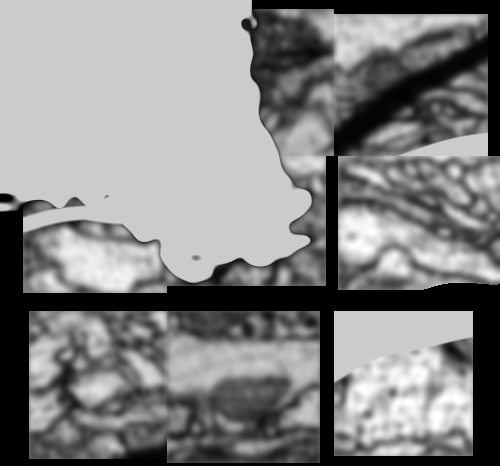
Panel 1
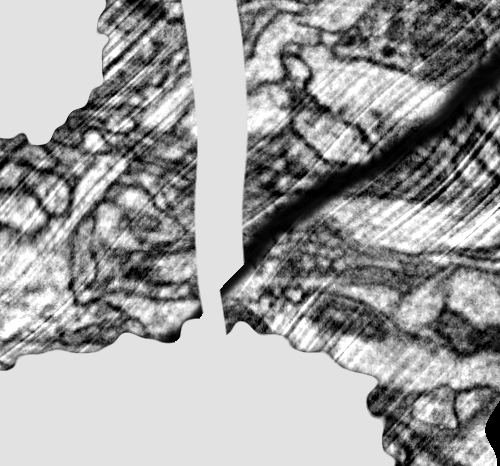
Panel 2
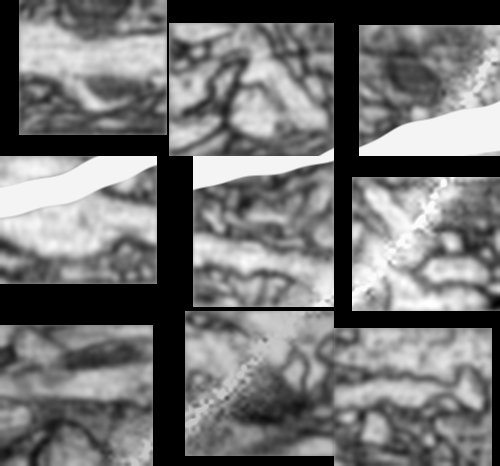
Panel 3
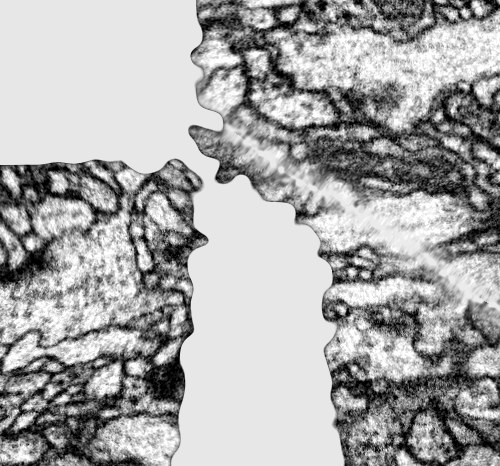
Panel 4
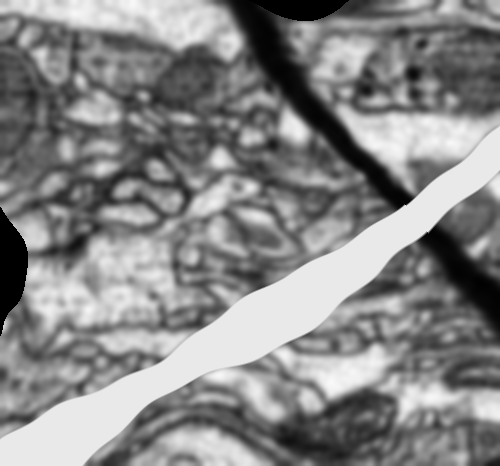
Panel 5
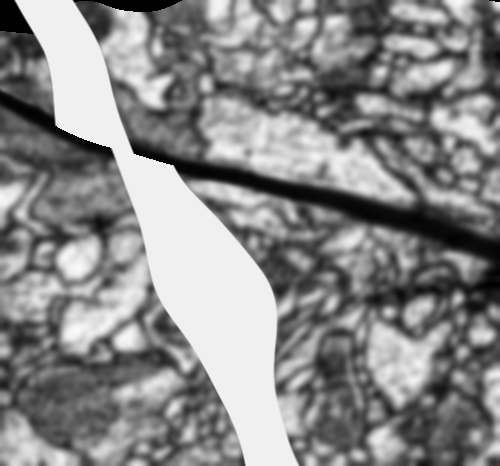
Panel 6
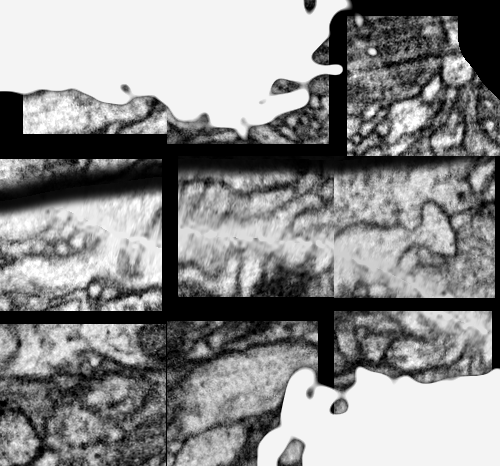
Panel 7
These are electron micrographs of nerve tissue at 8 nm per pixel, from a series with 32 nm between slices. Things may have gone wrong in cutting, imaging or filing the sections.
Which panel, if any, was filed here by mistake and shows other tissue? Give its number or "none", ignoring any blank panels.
6

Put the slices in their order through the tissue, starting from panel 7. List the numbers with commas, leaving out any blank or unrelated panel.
7, 4, 3, 2, 5, 1

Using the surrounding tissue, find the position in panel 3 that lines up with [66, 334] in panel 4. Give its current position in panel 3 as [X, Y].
[432, 372]

